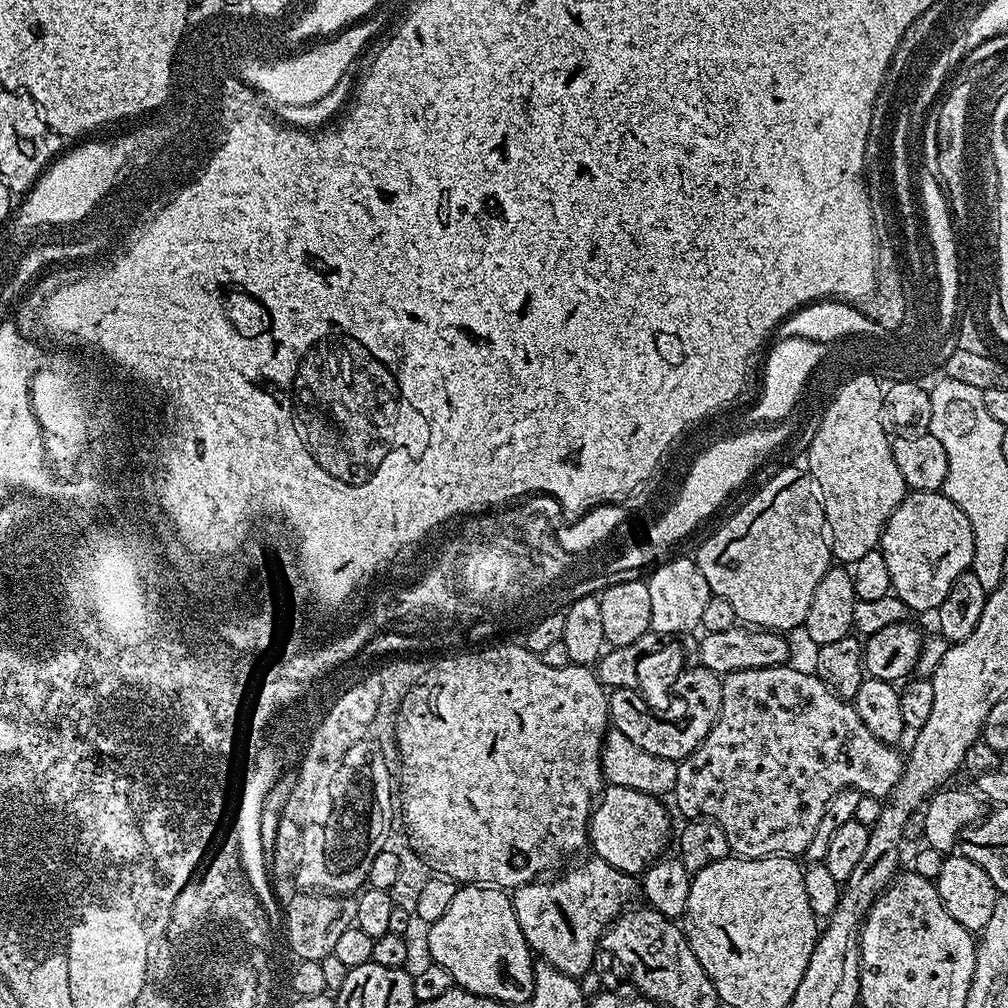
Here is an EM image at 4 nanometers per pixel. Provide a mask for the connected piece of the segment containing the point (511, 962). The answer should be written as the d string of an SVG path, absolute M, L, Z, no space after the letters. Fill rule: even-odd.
M483 884L457 887L454 902L450 902L446 914L431 924L427 932L433 964L450 972L455 987L510 1006L524 1006L531 1000L536 968L534 953L518 926L511 895L503 887Z

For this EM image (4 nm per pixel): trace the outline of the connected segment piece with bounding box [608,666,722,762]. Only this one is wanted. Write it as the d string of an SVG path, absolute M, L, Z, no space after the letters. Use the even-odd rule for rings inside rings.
M703 666L691 668L681 672L674 682L668 711L663 714L649 709L639 693L632 689L611 689L608 698L611 727L622 730L634 746L642 746L649 754L677 762L685 760L704 741L706 734L710 734L722 706L721 677Z

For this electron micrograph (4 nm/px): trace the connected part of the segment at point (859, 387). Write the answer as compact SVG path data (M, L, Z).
M852 374L841 384L844 385L837 390L836 397L834 392L827 401L820 424L811 433L806 467L818 482L820 497L824 500L826 532L830 537L833 557L841 565L851 566L858 558L877 551L886 522L904 501L909 486L902 478L902 470L898 470L898 462L894 462L890 433L882 426L880 411L884 401L884 388L881 381L874 375Z

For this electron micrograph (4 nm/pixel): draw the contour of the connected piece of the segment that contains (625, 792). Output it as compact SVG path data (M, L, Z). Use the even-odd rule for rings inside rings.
M622 786L605 787L588 819L588 844L593 848L591 851L610 862L610 866L627 872L633 878L639 877L652 861L665 855L664 847L667 844L669 847L674 824L672 828L672 820L664 804L661 797L642 794L638 790Z

